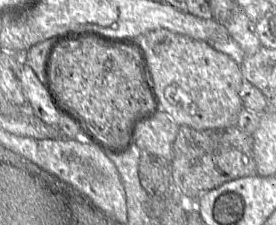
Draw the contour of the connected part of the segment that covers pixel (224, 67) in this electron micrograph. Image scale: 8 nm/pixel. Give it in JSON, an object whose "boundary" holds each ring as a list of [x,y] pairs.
{"boundary":[[[167,29],[149,31],[138,39],[146,52],[163,112],[179,126],[196,130],[237,126],[239,113],[244,108],[240,97],[243,75],[240,65],[231,57],[207,42]]]}

